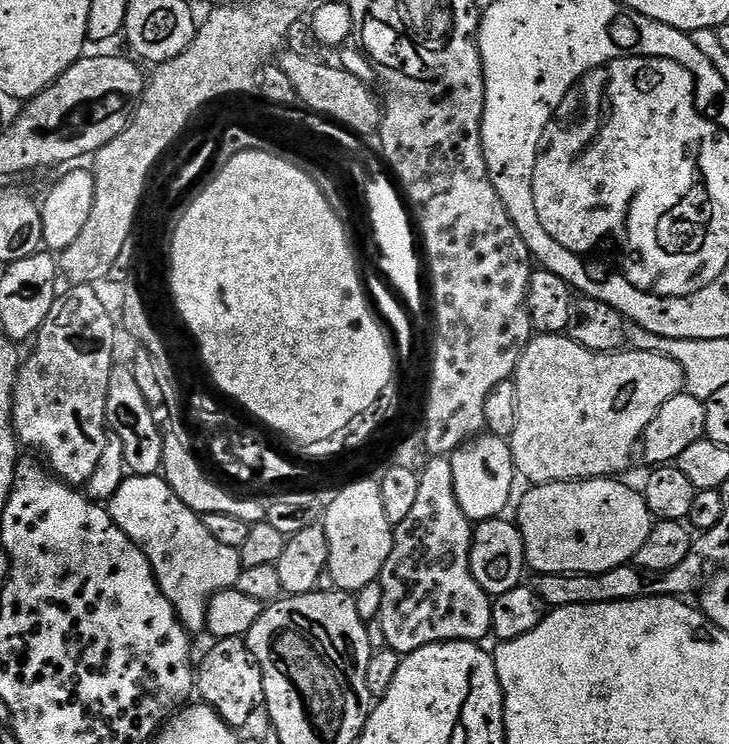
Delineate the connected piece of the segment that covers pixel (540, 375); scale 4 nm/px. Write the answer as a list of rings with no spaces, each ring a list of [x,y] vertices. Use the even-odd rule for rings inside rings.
[[[536,334],[529,340],[520,355],[520,361],[516,367],[516,389],[518,390],[518,426],[514,426],[514,434],[510,437],[512,445],[512,460],[516,464],[517,473],[529,481],[529,485],[553,484],[554,482],[566,482],[567,480],[598,480],[601,478],[616,478],[628,468],[632,460],[632,451],[637,451],[643,434],[655,415],[669,400],[685,391],[684,374],[682,366],[678,362],[660,353],[646,353],[633,350],[621,350],[619,352],[595,352],[586,350],[578,342],[574,342],[567,334]]]

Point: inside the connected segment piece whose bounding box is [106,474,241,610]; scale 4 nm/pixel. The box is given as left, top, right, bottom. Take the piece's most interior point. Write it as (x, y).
(189, 561)

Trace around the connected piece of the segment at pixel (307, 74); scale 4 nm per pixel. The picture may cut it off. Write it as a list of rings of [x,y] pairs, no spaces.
[[[284,50],[279,53],[278,65],[286,74],[286,78],[293,84],[296,91],[297,101],[305,104],[309,113],[317,113],[329,120],[336,118],[344,120],[352,133],[357,137],[375,137],[380,130],[382,119],[382,104],[379,99],[372,97],[372,92],[367,83],[360,81],[350,74],[346,69],[335,63],[323,64],[320,60],[311,60],[300,52],[288,52]]]

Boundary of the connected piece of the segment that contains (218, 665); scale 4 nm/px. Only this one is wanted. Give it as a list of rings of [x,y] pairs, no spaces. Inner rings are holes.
[[[241,636],[216,640],[196,670],[196,690],[205,703],[211,705],[229,725],[242,728],[256,708],[264,702],[261,670],[252,659],[247,641]]]

